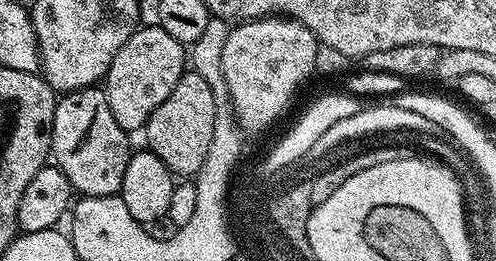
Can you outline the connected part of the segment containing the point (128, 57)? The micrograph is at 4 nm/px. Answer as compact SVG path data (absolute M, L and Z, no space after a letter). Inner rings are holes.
M158 23L150 24L136 28L125 47L113 55L113 63L105 78L109 111L113 111L113 119L117 119L119 126L128 131L142 130L146 126L149 115L161 107L161 103L169 99L169 91L177 87L189 61L184 45L177 43L177 39Z

